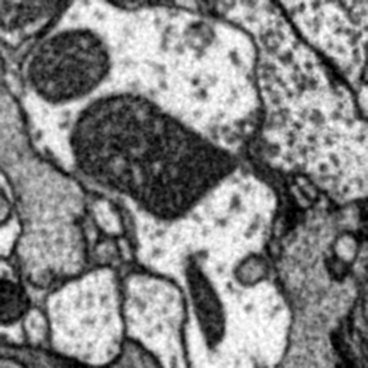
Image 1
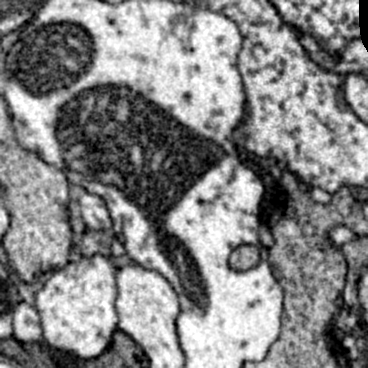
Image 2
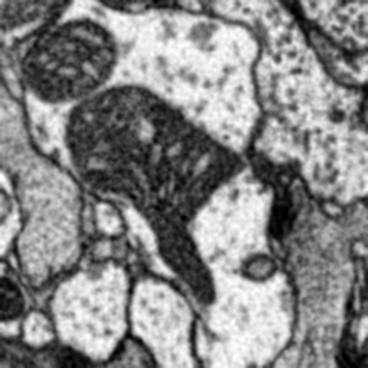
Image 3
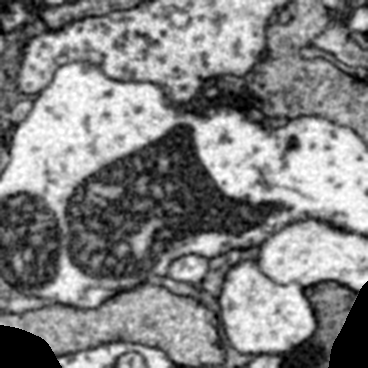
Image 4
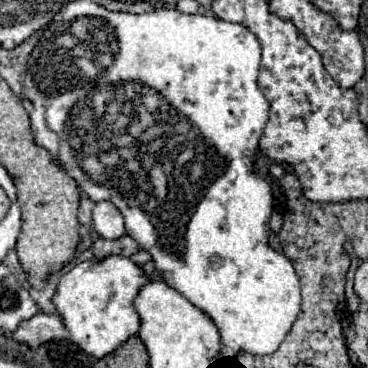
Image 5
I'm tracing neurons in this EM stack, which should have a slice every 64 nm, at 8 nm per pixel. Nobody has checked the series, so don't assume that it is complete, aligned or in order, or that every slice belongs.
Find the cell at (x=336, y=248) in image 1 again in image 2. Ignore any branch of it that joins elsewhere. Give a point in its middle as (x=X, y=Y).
(x=339, y=236)

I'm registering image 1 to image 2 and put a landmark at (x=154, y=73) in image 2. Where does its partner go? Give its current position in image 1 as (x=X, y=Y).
(x=170, y=82)

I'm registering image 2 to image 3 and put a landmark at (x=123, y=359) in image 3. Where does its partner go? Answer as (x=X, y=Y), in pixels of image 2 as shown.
(x=114, y=352)

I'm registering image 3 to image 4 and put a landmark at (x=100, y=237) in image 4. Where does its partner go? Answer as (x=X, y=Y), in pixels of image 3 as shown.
(x=103, y=126)

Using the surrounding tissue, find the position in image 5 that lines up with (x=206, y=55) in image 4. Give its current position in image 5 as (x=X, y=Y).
(x=312, y=156)

